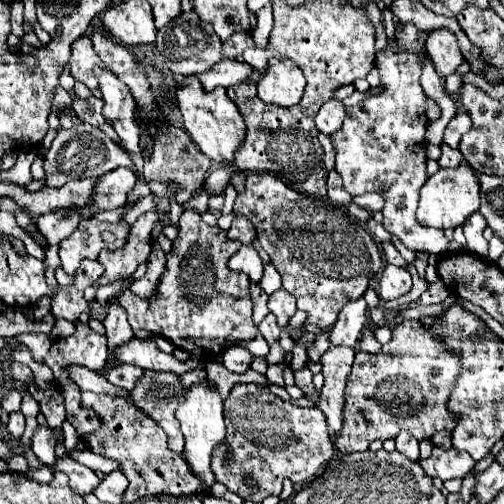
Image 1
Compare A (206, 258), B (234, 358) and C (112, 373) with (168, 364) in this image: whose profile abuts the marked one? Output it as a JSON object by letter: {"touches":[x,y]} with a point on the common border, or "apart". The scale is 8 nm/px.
{"A":{"touches":[198,358]},"B":"apart","C":{"touches":[131,364]}}

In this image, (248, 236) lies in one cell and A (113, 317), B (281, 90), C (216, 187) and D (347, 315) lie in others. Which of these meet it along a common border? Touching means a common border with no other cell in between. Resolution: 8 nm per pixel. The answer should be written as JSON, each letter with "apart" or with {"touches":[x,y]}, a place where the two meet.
{"A":"apart","B":"apart","C":"apart","D":"apart"}

